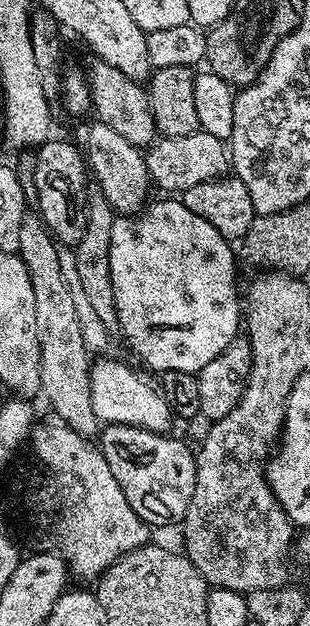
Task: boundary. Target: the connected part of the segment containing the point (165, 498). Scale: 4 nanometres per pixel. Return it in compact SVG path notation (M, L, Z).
M109 423L102 428L103 436L97 443L109 465L109 473L117 477L117 485L121 485L121 493L125 493L125 501L129 501L133 513L152 528L167 527L183 520L189 509L195 488L196 452L183 439L184 444L151 429L147 425Z

